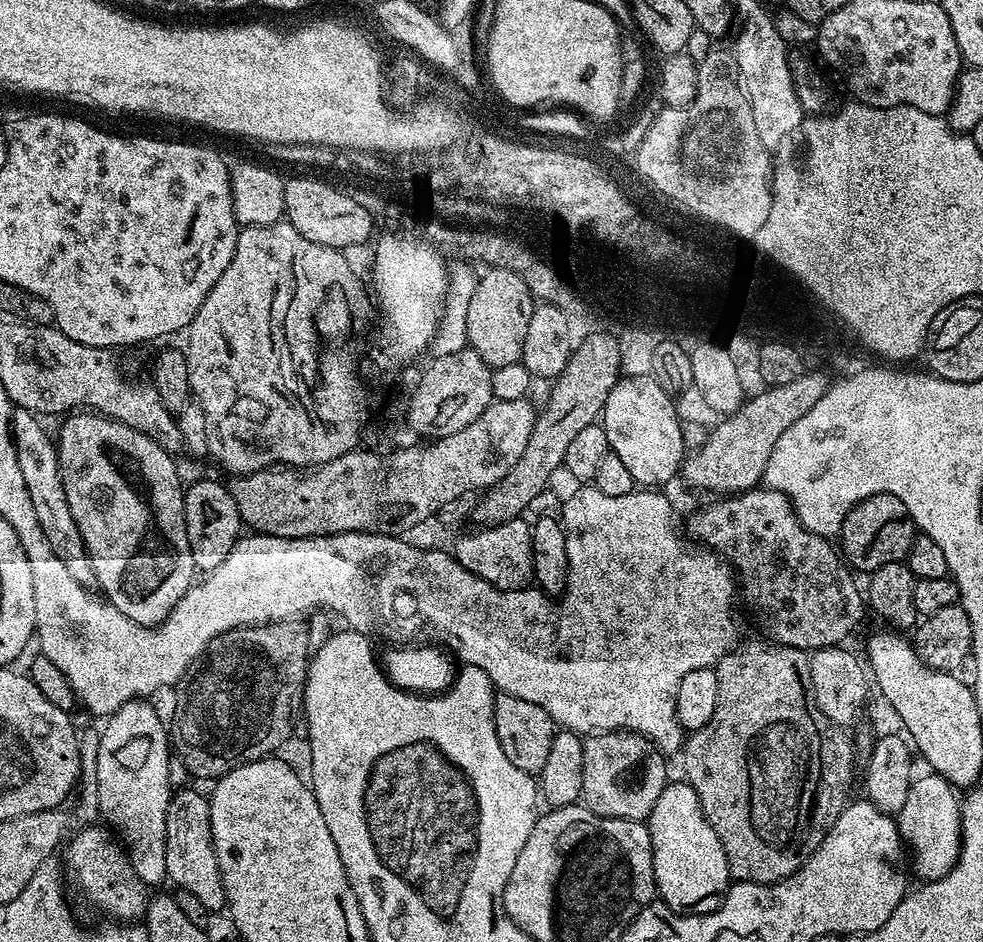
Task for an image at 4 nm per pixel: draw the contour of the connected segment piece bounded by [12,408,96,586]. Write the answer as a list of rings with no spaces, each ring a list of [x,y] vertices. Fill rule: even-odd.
[[[16,408],[12,413],[12,441],[18,458],[18,467],[22,470],[22,479],[26,482],[26,490],[30,490],[30,502],[34,502],[34,511],[38,514],[38,522],[42,526],[42,534],[46,534],[46,542],[50,542],[50,550],[62,558],[66,570],[78,582],[85,586],[96,584],[96,575],[84,548],[82,534],[74,522],[74,514],[70,514],[70,506],[66,502],[66,490],[60,477],[60,459],[56,453],[57,441],[48,437],[43,428],[41,417],[25,408]]]

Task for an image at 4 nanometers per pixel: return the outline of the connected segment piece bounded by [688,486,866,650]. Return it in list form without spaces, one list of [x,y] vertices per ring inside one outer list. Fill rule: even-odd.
[[[757,486],[749,489],[747,492],[742,492],[737,495],[727,495],[725,498],[716,498],[713,500],[716,500],[713,504],[706,505],[701,512],[696,512],[689,518],[688,528],[697,536],[693,537],[695,537],[703,547],[723,556],[724,559],[731,564],[733,572],[736,573],[738,588],[742,593],[743,599],[745,596],[745,598],[761,612],[760,620],[768,627],[768,632],[772,635],[769,637],[777,644],[785,644],[791,648],[803,648],[805,650],[831,648],[833,646],[843,645],[845,641],[847,641],[844,639],[859,626],[860,619],[863,618],[864,612],[866,613],[866,600],[862,595],[861,585],[860,588],[856,585],[855,578],[857,579],[857,577],[846,567],[845,561],[842,559],[841,553],[834,547],[833,541],[811,532],[798,518],[798,514],[792,505],[792,499],[773,488]]]

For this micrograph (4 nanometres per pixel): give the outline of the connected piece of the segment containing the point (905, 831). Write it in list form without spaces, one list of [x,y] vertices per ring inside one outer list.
[[[935,774],[927,775],[917,775],[913,779],[910,786],[910,794],[906,794],[906,802],[895,817],[896,828],[900,831],[901,841],[905,849],[910,853],[911,871],[914,873],[914,876],[914,871],[916,871],[917,881],[920,882],[941,880],[958,862],[962,843],[962,833],[960,831],[960,806],[962,800],[958,795],[957,789],[953,788],[951,782],[946,778]]]

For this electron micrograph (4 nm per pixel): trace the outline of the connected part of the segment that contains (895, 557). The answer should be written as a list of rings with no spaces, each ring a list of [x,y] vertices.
[[[874,494],[870,498],[859,500],[850,514],[846,514],[840,527],[838,548],[843,559],[857,573],[871,574],[878,570],[878,566],[886,566],[886,562],[907,561],[908,552],[917,535],[918,529],[912,523],[911,514],[902,502],[898,502],[898,498],[890,494]]]

